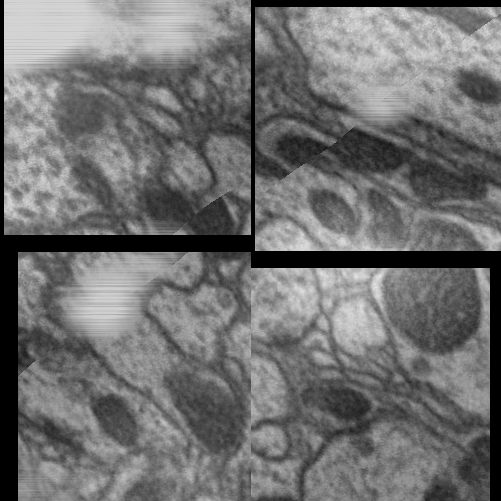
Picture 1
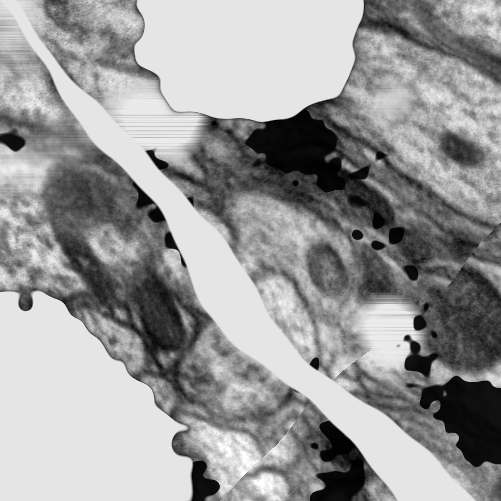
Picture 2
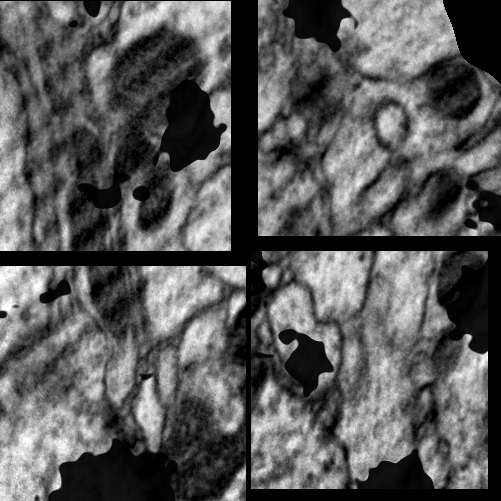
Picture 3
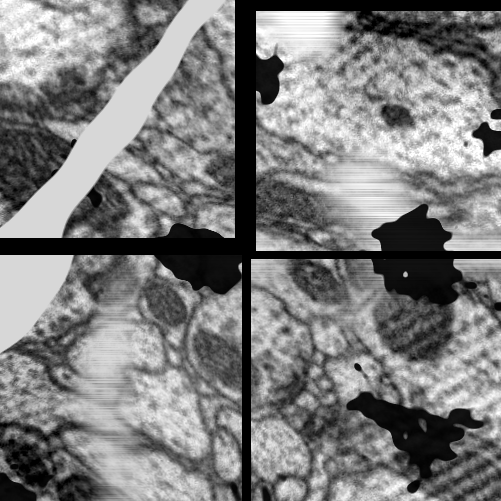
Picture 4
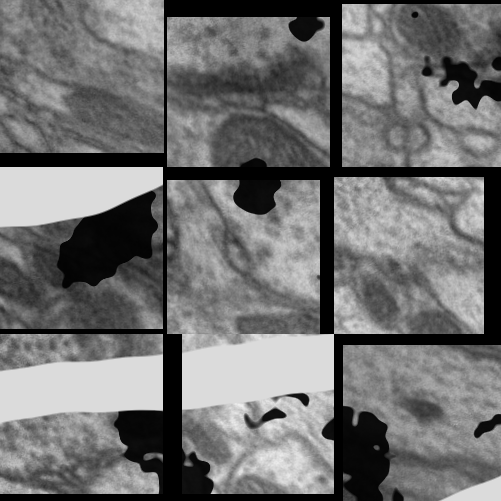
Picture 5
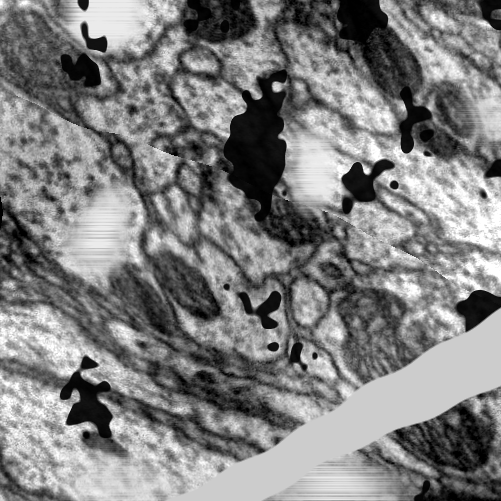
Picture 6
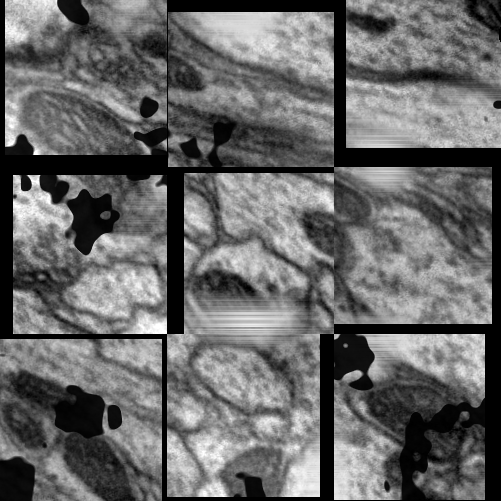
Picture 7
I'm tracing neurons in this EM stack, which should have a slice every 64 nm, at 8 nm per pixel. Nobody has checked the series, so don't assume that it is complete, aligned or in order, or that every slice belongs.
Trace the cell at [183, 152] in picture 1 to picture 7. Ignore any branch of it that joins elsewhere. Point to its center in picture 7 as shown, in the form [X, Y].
[194, 216]

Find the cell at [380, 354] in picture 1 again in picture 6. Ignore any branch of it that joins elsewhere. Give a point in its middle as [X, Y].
[122, 154]

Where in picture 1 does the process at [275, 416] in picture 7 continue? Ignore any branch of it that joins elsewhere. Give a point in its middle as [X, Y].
[270, 439]

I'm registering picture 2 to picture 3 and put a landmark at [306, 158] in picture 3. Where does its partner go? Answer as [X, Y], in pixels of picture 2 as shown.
[262, 422]

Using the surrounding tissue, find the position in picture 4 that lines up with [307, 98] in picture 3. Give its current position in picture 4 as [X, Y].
[334, 418]

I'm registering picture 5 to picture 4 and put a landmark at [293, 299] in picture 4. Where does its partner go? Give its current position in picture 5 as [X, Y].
[329, 449]

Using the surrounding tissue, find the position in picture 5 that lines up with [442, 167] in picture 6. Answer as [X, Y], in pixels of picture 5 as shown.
[390, 246]

